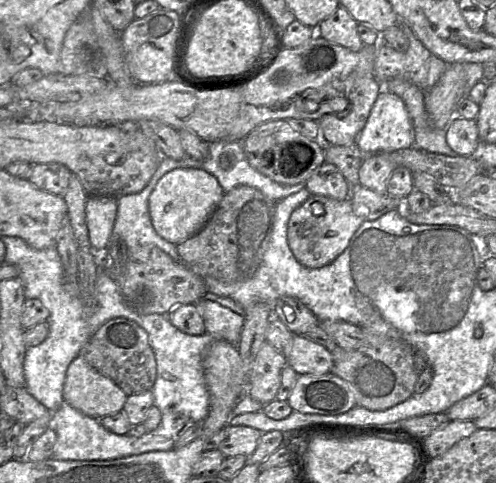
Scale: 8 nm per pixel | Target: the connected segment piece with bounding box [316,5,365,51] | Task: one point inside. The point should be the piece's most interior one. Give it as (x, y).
(340, 28)

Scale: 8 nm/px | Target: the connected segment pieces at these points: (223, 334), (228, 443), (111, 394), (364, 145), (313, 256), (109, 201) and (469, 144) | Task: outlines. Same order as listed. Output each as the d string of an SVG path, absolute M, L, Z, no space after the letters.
M207 292L196 303L206 333L237 345L245 322L245 310L232 298Z
M247 426L224 427L225 438L219 444L218 450L224 457L244 456L250 457L256 450L262 432Z
M79 355L67 368L63 398L81 413L101 419L121 412L127 395Z
M382 89L356 145L364 156L411 148L415 144L412 121L403 100Z
M311 195L293 211L288 223L287 239L297 261L307 268L320 268L333 262L349 245L364 220L355 214L350 199L337 200Z
M89 195L86 201L88 237L94 250L108 246L117 215L117 198Z
M455 116L445 129L445 137L455 154L471 156L479 144L477 123Z

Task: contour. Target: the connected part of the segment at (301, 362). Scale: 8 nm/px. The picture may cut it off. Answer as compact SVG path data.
M293 334L291 342L281 353L284 354L287 365L298 375L324 375L332 372L332 353L303 335Z

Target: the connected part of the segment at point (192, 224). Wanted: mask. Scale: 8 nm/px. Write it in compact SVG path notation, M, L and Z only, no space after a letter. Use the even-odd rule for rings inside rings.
M173 169L159 179L149 196L153 227L165 240L179 244L203 228L224 193L216 177L203 169Z

